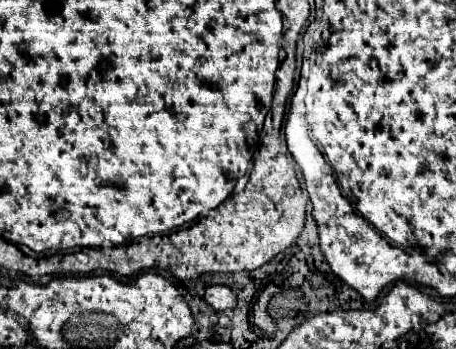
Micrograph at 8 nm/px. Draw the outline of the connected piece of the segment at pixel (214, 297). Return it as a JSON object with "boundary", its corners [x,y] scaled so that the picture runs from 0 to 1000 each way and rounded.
{"boundary":[[[454,819],[450,825],[450,860],[458,877],[467,877],[471,888],[498,888],[498,883],[515,883],[520,854],[515,837],[498,819]]]}

